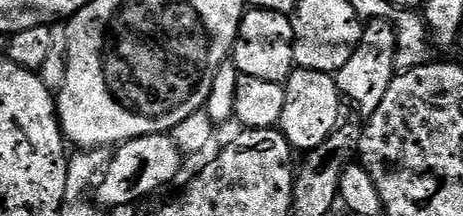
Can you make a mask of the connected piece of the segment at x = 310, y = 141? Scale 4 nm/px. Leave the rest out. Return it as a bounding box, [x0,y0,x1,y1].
[277,69,341,151]

